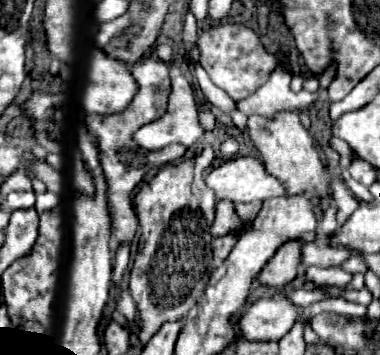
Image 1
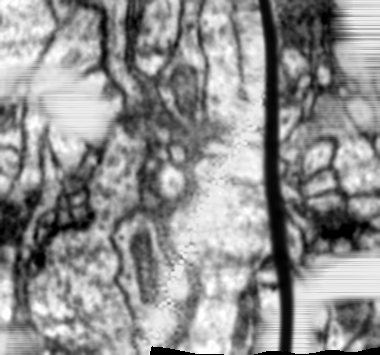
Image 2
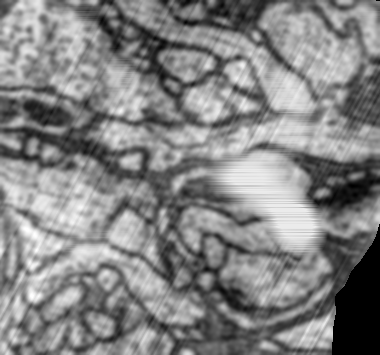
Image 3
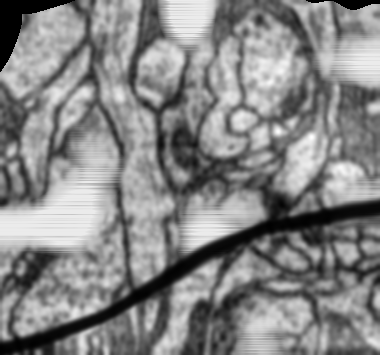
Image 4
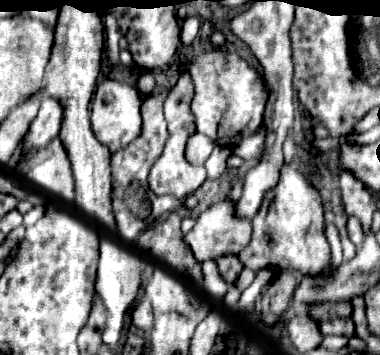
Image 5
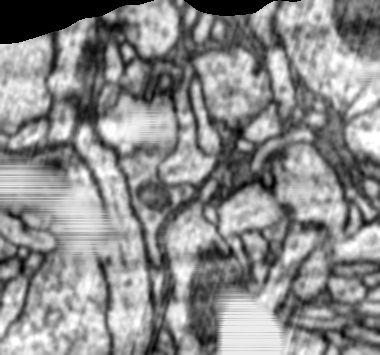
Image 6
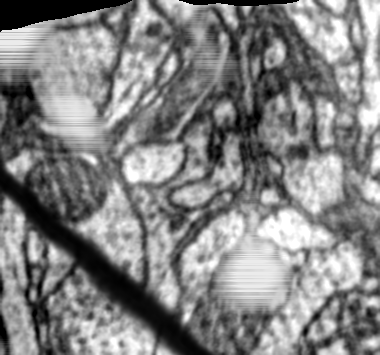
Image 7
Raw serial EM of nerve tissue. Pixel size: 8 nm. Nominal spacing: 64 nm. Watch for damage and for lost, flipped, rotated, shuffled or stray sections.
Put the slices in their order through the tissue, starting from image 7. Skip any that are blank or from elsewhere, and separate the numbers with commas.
7, 1, 6, 5, 4, 3, 2

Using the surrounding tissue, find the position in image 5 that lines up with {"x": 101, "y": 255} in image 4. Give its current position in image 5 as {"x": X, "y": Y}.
{"x": 73, "y": 240}

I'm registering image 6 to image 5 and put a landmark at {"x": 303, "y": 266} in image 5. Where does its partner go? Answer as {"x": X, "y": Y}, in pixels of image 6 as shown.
{"x": 329, "y": 234}

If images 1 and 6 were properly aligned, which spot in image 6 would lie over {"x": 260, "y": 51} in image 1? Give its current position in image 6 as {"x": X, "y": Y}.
{"x": 260, "y": 76}

